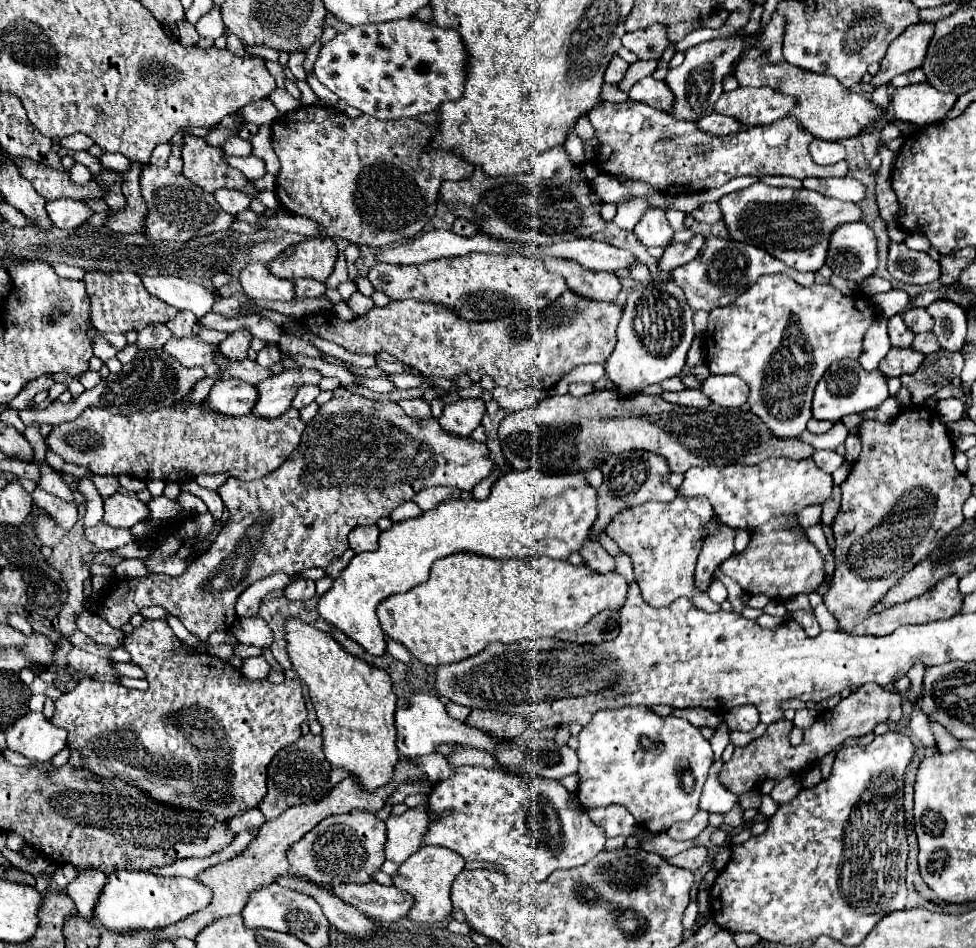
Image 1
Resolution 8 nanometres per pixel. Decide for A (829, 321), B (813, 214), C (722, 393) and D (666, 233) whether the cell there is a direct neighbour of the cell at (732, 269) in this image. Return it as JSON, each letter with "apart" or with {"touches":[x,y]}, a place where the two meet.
{"A":{"touches":[757,280]},"B":{"touches":[771,255]},"C":"apart","D":"apart"}

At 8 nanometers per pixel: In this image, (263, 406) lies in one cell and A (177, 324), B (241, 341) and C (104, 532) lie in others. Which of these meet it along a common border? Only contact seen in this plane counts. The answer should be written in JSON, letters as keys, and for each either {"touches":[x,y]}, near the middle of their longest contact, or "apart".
{"A":"apart","B":"apart","C":"apart"}

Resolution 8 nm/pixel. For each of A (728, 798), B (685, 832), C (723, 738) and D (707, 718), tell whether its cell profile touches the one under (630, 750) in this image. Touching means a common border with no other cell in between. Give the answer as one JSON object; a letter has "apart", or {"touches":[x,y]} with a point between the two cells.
{"A":{"touches":[704,784]},"B":{"touches":[683,820]},"C":{"touches":[712,750]},"D":{"touches":[685,719]}}

